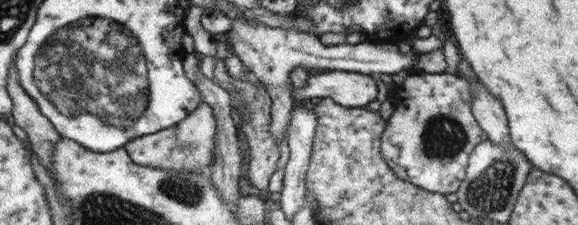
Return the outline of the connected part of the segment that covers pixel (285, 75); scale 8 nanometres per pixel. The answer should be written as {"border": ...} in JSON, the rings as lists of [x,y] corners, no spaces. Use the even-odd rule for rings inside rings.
{"border":[[[232,19],[231,30],[225,34],[226,43],[230,45],[232,54],[242,61],[249,71],[264,84],[271,98],[270,131],[277,139],[277,144],[284,139],[284,131],[290,121],[290,112],[296,104],[292,98],[291,74],[301,67],[315,71],[349,71],[371,76],[373,73],[393,73],[414,71],[420,55],[413,49],[404,54],[400,53],[397,43],[377,42],[367,40],[358,45],[322,45],[316,35],[302,33],[295,29],[267,27],[262,23],[249,25],[246,19]]]}

